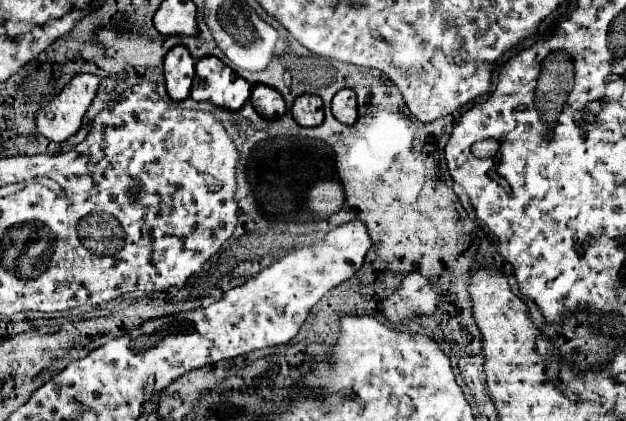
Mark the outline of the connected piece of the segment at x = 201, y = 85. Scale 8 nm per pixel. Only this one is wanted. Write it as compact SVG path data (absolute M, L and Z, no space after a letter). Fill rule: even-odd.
M215 56L201 58L195 64L191 98L197 102L213 102L227 110L239 110L249 98L251 84L237 76L227 64Z

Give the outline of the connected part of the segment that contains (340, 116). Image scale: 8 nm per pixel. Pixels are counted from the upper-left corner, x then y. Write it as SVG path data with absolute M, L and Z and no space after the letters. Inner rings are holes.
M345 88L333 96L333 116L343 124L355 124L357 120L357 100L355 92Z

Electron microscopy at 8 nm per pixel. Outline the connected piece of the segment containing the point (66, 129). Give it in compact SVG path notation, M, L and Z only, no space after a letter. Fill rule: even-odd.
M75 74L61 92L35 114L37 132L53 142L65 142L73 136L95 98L101 78L95 74Z

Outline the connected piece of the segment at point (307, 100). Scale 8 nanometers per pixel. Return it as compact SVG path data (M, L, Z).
M303 94L293 104L293 118L301 126L319 126L323 122L323 102L315 94Z

